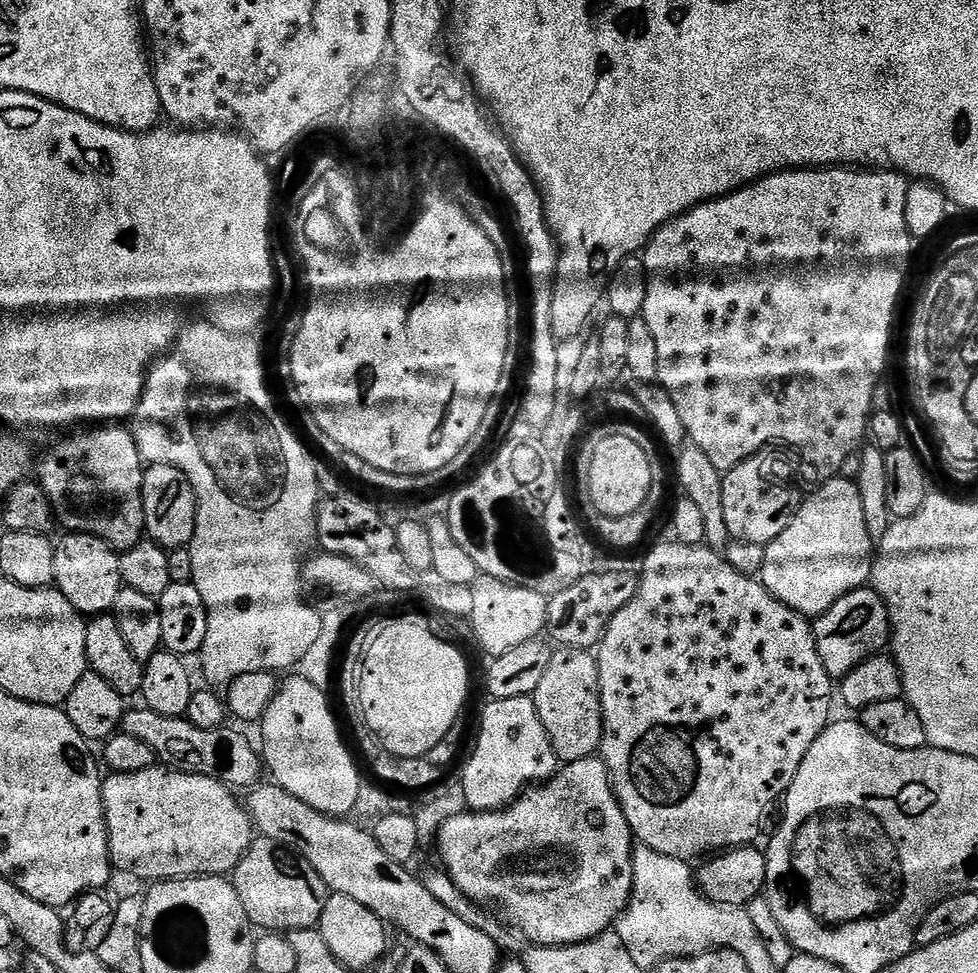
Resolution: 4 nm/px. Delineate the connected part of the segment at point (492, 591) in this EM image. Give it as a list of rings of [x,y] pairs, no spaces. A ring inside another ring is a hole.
[[[484,576],[471,585],[474,594],[474,610],[470,619],[472,632],[476,635],[476,640],[480,643],[480,648],[484,652],[489,652],[489,657],[495,658],[514,650],[514,646],[522,646],[526,642],[537,639],[545,631],[546,610],[548,609],[549,597],[543,596],[540,592],[535,592],[529,588],[519,588],[516,584],[507,584],[504,580],[499,580],[493,576]]]

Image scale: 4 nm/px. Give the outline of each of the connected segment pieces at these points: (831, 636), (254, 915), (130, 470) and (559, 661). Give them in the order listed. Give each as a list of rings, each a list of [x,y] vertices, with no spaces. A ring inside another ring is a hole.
[[[865,586],[846,594],[841,600],[834,602],[830,610],[815,617],[814,631],[818,658],[822,658],[826,674],[833,678],[842,678],[866,658],[883,653],[889,647],[888,608],[877,592]]]
[[[265,836],[253,839],[230,879],[238,890],[238,898],[246,910],[248,921],[264,932],[287,934],[303,928],[316,928],[330,895],[318,870],[314,870],[310,862]]]
[[[92,426],[72,435],[76,434],[77,436],[54,445],[41,460],[39,457],[34,468],[35,479],[46,494],[46,498],[50,498],[55,519],[59,523],[61,521],[67,527],[65,528],[67,531],[87,532],[88,535],[106,541],[117,552],[128,551],[141,543],[145,533],[144,507],[139,483],[128,484],[128,476],[143,477],[146,467],[136,440],[131,431],[124,426]]]
[[[557,647],[546,666],[546,674],[542,674],[542,682],[538,682],[538,690],[531,698],[536,703],[538,718],[542,718],[542,726],[546,726],[557,761],[569,764],[599,753],[604,737],[604,719],[598,662],[589,649]]]

